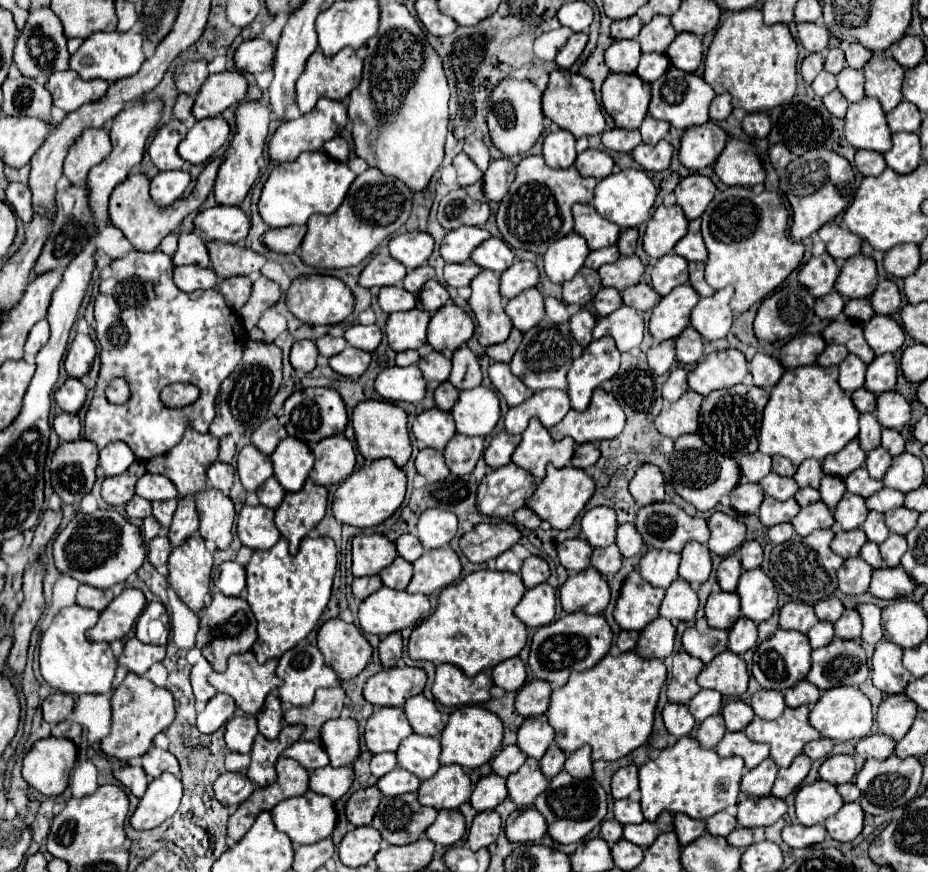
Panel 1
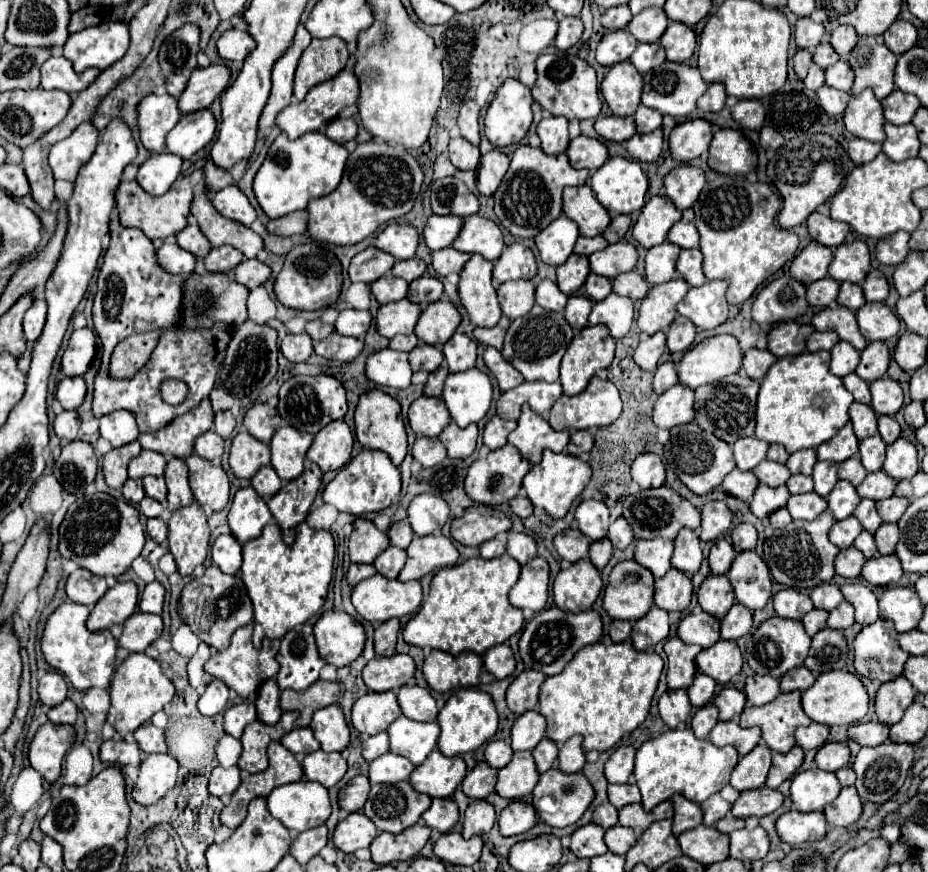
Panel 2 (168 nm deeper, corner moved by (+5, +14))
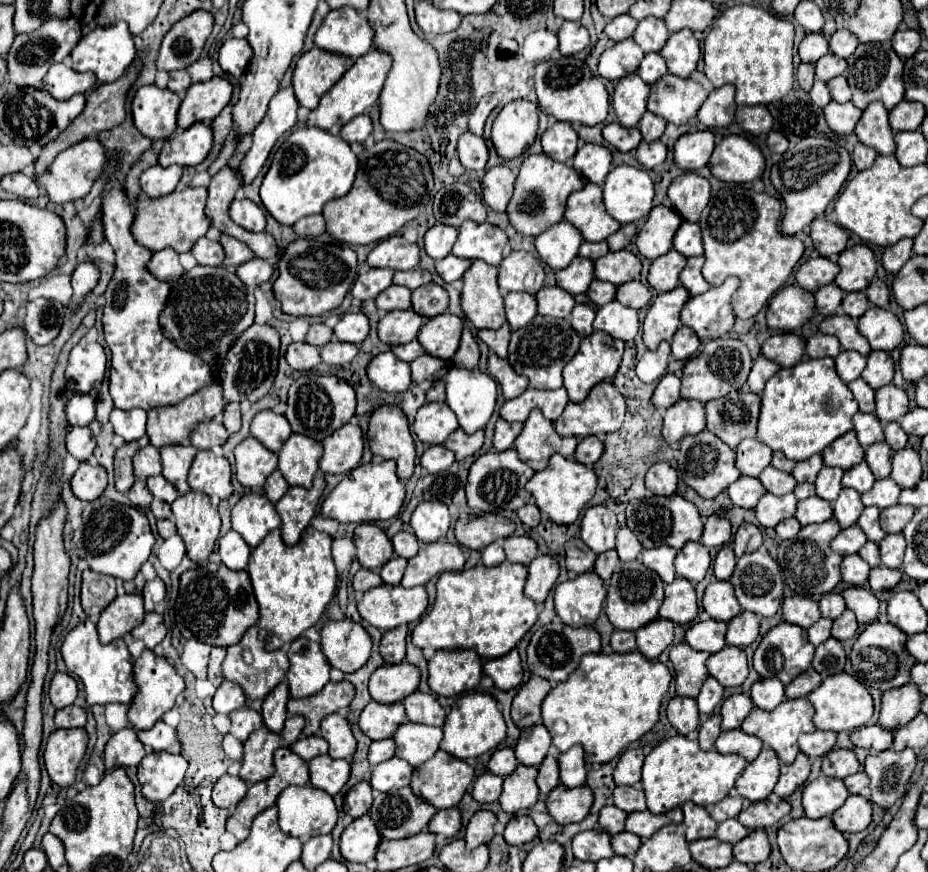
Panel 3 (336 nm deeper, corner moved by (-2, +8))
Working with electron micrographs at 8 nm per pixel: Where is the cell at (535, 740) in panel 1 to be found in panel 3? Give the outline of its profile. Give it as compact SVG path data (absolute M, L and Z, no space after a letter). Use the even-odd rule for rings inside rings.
M543 724L521 730L521 738L515 746L515 756L525 766L539 766L551 746L551 736Z

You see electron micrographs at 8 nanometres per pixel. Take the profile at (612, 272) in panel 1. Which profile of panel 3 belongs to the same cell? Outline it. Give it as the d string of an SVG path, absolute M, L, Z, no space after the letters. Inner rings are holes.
M629 250L609 252L607 256L595 260L595 278L611 282L615 286L621 286L623 282L629 280L637 280L639 272L641 260Z

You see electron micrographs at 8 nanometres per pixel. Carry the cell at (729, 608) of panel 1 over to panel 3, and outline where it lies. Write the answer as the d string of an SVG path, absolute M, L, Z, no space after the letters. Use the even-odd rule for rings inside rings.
M719 580L707 586L703 596L703 608L713 620L719 620L719 622L729 622L741 612L739 602L735 600L731 582L719 582Z

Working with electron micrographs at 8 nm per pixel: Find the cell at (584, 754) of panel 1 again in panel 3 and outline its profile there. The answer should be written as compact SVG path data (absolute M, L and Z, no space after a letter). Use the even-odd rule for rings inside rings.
M575 744L569 752L563 752L559 756L559 768L561 768L561 782L567 788L575 788L579 784L585 784L587 764L585 764L583 746Z

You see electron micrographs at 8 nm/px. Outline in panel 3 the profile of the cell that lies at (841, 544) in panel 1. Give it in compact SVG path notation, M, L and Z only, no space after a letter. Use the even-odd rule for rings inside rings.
M851 526L851 528L845 528L839 532L839 536L831 542L831 548L835 548L835 552L839 552L841 556L847 556L847 554L859 552L859 548L865 542L867 542L865 532L859 526Z

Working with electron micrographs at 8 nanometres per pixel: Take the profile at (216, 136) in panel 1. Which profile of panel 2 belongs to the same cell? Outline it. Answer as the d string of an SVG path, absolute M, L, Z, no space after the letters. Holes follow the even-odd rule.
M198 110L180 118L166 138L168 152L190 158L204 146L208 146L216 132L216 118L210 110Z

